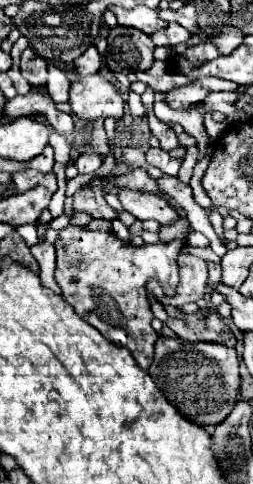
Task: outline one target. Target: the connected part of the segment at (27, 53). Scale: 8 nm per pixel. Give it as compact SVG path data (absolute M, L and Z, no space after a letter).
M26 48L22 52L22 62L20 62L20 72L22 76L34 84L34 86L44 86L46 84L46 62L32 50L32 48Z

